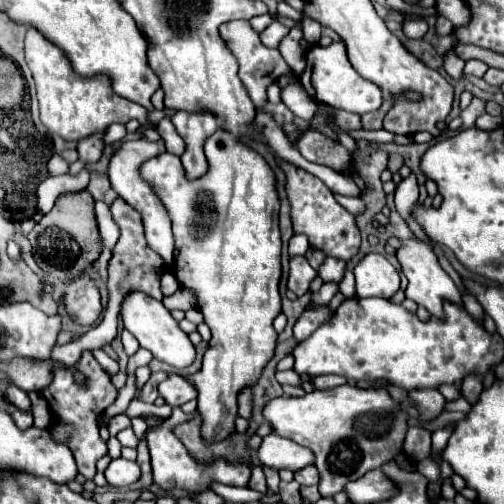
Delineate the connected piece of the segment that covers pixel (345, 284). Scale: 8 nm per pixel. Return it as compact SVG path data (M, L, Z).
M346 270L342 281L339 283L339 291L346 298L356 296L355 277L352 271Z

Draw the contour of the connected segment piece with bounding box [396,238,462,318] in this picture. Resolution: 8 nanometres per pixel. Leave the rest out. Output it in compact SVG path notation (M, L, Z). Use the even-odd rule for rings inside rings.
M402 240L402 246L396 252L396 258L402 266L404 276L408 278L408 288L406 288L406 298L412 298L416 304L422 304L432 316L440 316L442 318L442 300L450 300L450 302L458 302L460 300L460 290L456 288L454 280L444 272L444 268L438 264L436 254L430 250L430 246L418 242L418 240Z

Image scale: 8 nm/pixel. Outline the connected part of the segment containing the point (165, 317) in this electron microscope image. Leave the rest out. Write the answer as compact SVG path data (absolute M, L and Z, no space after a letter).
M134 290L134 292L126 294L126 298L124 298L122 308L120 308L120 318L126 326L126 330L130 330L138 338L140 346L150 350L154 354L154 358L168 362L170 366L176 366L176 368L186 368L192 364L192 360L196 356L194 346L188 340L188 334L184 334L178 328L178 322L170 316L170 312L164 308L162 302L146 296L144 292Z

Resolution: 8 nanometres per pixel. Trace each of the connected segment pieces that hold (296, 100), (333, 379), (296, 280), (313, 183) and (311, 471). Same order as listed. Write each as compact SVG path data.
M300 84L294 86L286 86L282 90L282 102L302 120L310 122L310 118L314 116L316 110L316 102L306 94L306 90Z
M302 374L300 380L302 380L302 382L310 382L310 384L312 384L314 388L318 388L318 390L334 388L334 386L347 383L346 378L338 375L306 376L306 374Z
M294 256L289 260L288 289L298 297L306 294L310 282L314 280L316 270L306 262L304 256Z
M280 162L288 176L288 198L292 204L292 226L296 234L306 234L310 244L322 248L326 256L334 256L340 260L350 260L358 248L360 248L360 232L356 228L354 216L336 202L332 190L316 176L308 174L306 170L298 166L286 166L286 162Z
M310 464L310 466L304 466L302 470L294 472L294 480L300 482L300 484L304 484L304 486L318 484L318 470L316 470L316 466Z

